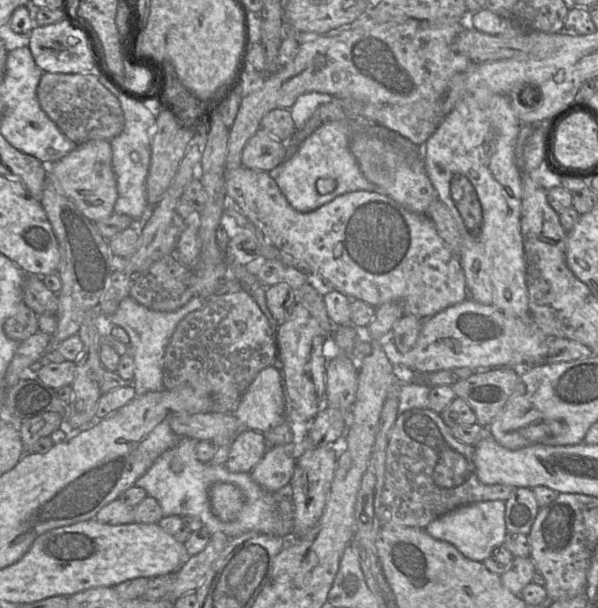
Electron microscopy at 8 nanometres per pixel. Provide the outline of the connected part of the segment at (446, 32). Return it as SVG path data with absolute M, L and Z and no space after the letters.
M369 18L363 25L342 31L335 36L319 35L315 40L299 45L295 58L271 74L255 92L242 98L236 119L229 131L225 169L234 170L242 166L241 155L248 140L261 128L262 118L274 109L290 109L299 96L308 92L319 92L335 98L352 99L363 106L363 115L423 147L445 117L442 104L451 78L467 71L473 62L452 50L454 38L464 29L461 21L456 23L434 23L432 21L408 19L402 23L378 23Z

